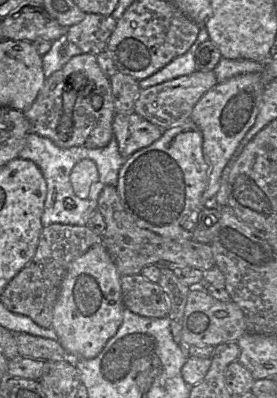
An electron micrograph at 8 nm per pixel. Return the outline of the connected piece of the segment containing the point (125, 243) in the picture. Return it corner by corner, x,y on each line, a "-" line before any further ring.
108,185
103,188
98,198
97,210
103,216
106,224
101,235
101,243
112,257
121,276
141,274
145,266
156,264
159,261
169,261
176,264
177,267
192,267
202,271
207,271
215,266
209,244
193,240
172,240
138,227
123,208
115,186

